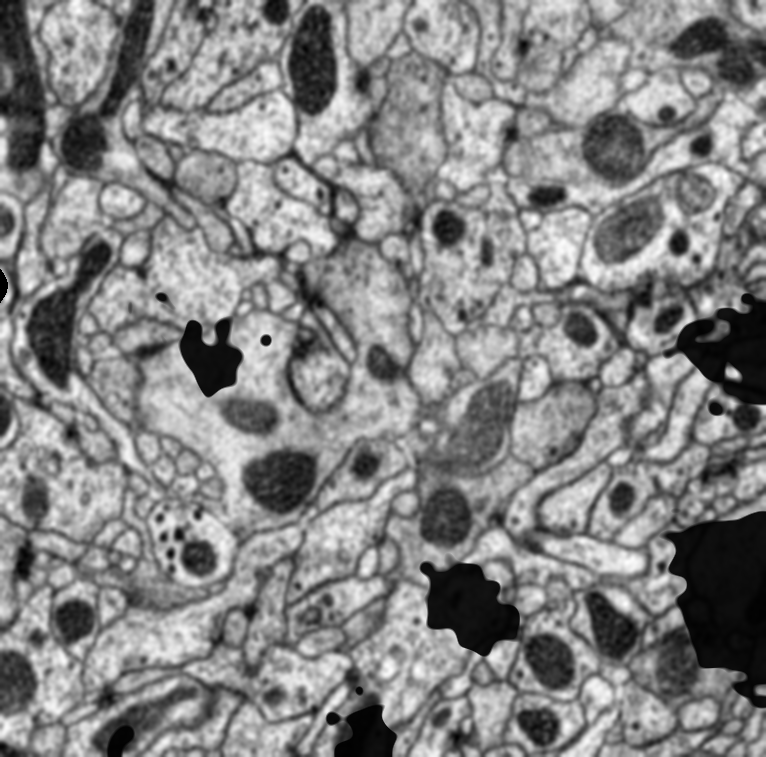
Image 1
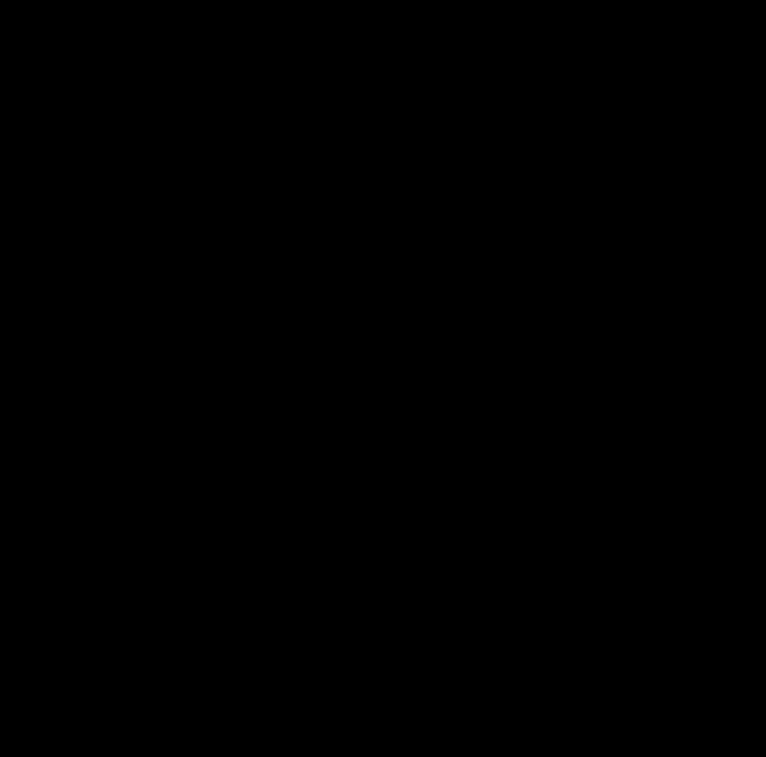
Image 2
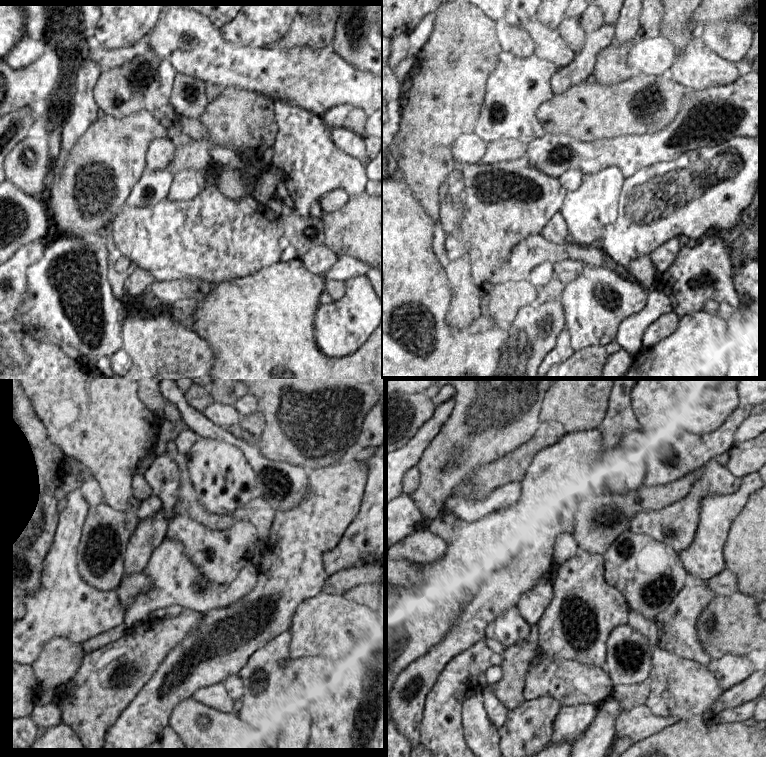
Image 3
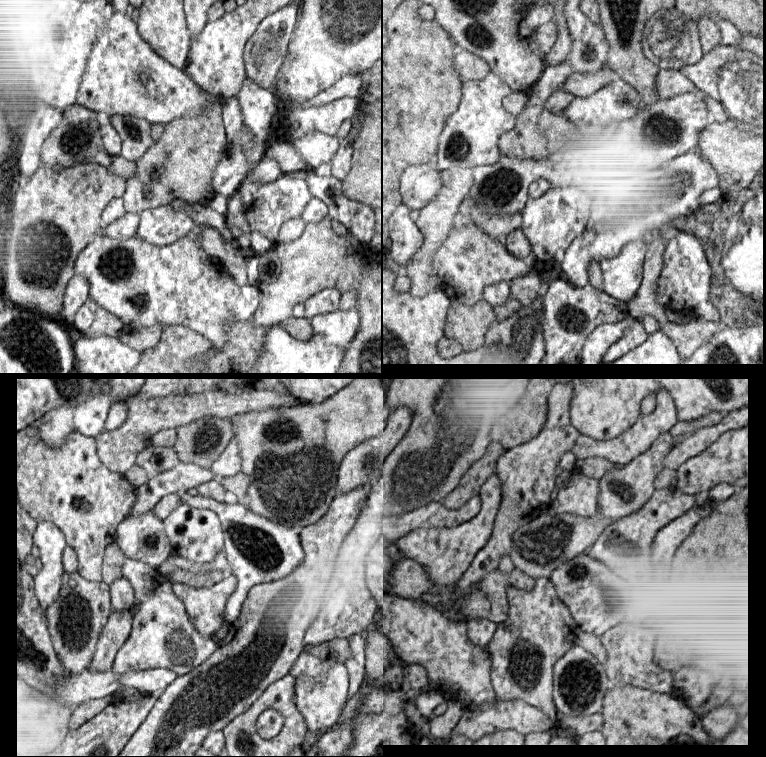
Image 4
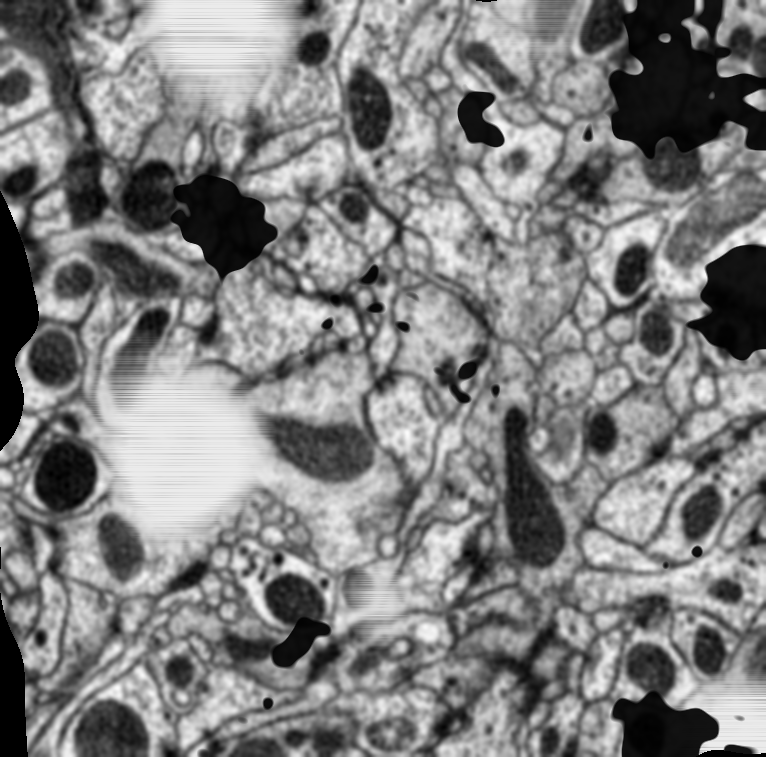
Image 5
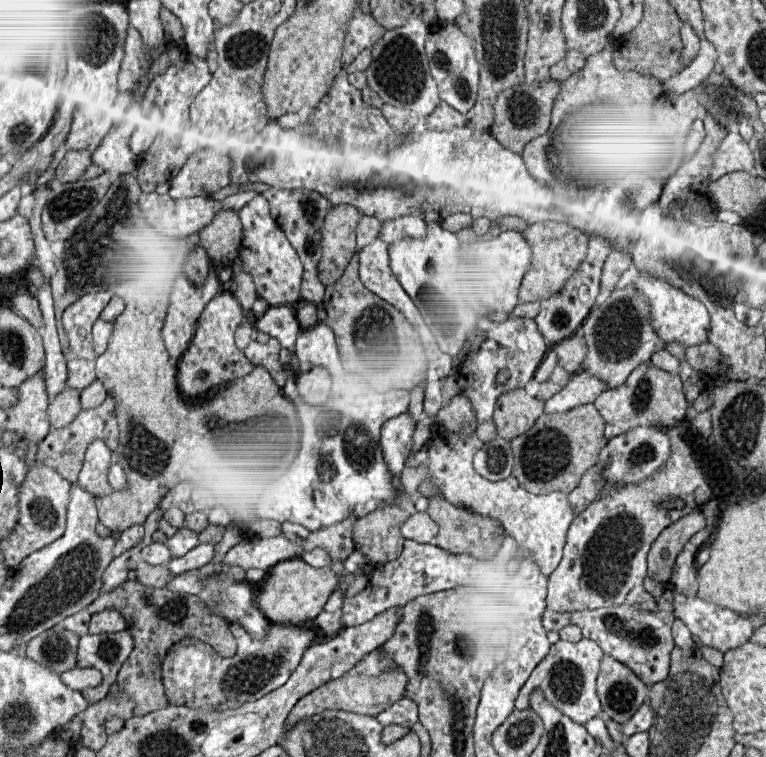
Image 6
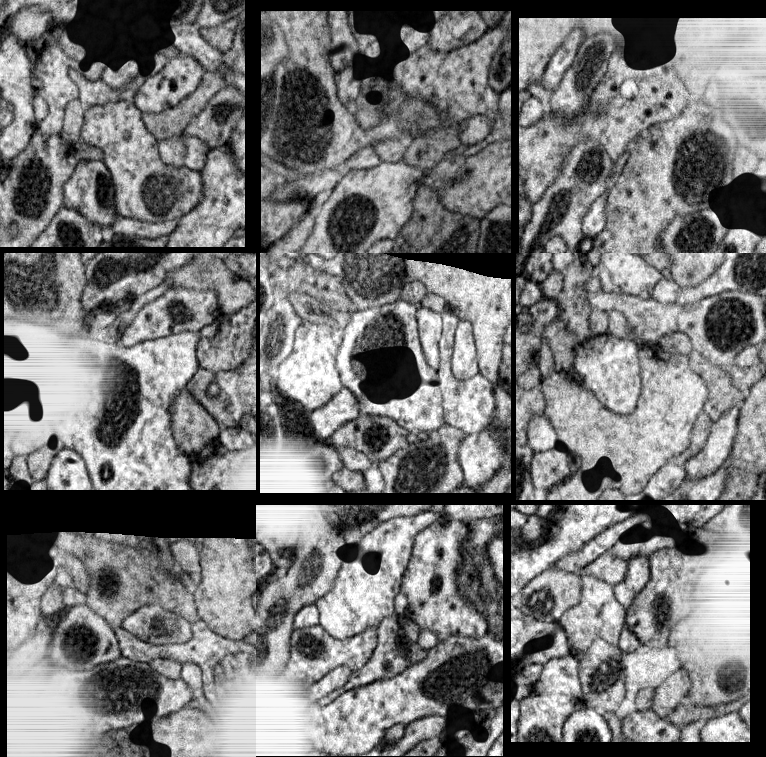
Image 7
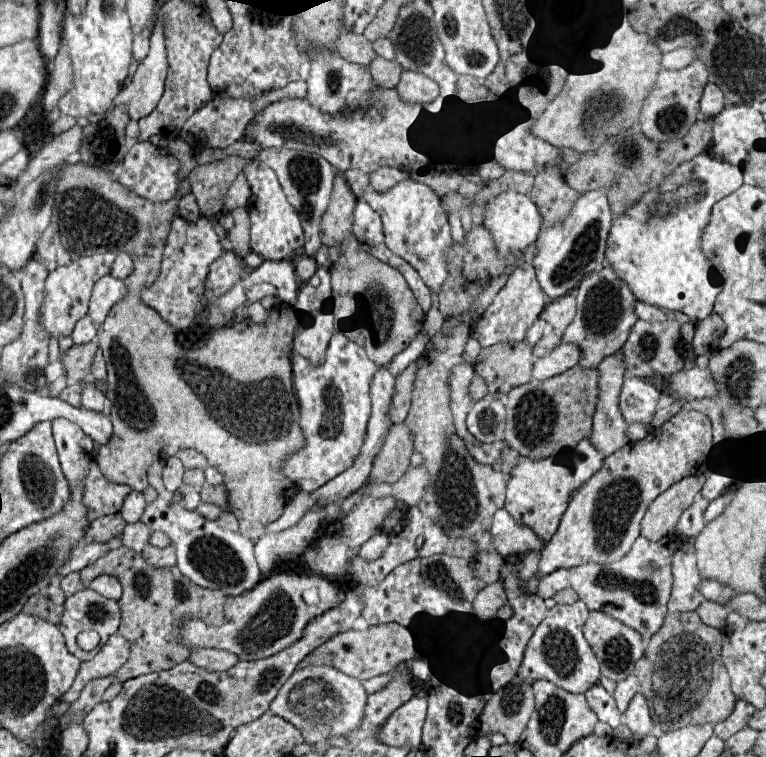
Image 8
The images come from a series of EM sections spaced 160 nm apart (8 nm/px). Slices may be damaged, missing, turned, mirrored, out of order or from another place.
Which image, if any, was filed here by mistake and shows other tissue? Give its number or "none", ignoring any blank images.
none

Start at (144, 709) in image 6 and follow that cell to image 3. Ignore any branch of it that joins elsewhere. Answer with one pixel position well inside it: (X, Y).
(188, 505)

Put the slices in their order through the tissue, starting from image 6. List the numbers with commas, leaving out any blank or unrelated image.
6, 8, 5, 1, 3, 4, 7

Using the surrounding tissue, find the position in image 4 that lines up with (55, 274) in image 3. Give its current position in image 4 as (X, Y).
(17, 329)

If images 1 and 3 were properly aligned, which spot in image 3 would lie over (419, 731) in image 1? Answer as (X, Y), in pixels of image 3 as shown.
(448, 680)

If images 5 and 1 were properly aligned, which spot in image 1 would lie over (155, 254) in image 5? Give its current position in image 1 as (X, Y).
(96, 200)

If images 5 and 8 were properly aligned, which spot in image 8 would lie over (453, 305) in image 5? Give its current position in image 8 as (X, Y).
(389, 276)

